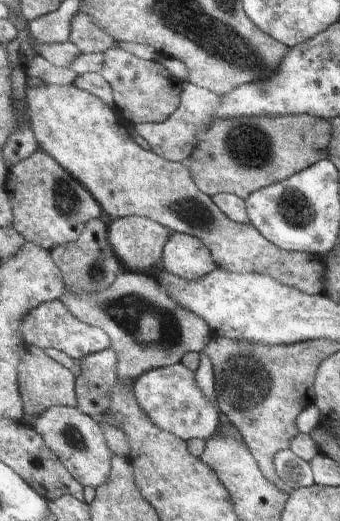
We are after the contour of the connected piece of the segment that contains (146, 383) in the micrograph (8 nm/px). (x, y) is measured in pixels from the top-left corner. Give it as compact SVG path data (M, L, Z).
M175 364L149 370L141 374L134 383L135 398L139 408L149 416L149 420L181 440L208 440L221 426L221 411L197 386L195 372L183 364Z

